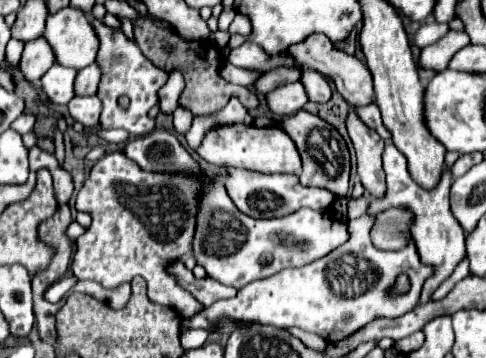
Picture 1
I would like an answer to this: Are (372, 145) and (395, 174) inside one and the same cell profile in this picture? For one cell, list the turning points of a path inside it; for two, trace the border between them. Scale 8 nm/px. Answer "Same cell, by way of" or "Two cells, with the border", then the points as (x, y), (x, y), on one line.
Two cells, with the border (368, 197), (380, 199), (386, 195), (387, 184), (382, 162), (382, 154), (384, 153), (386, 142)

